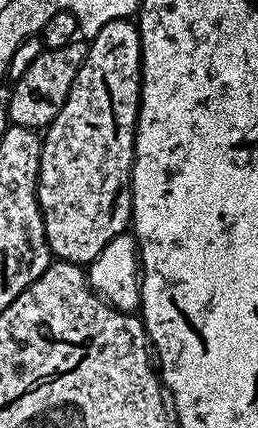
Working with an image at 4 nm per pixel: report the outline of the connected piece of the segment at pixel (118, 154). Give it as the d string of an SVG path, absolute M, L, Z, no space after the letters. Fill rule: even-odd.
M107 21L88 44L85 63L77 71L63 109L55 121L44 128L41 160L37 174L37 204L45 226L45 240L58 260L88 265L111 241L131 223L133 189L133 138L137 132L137 105L141 101L141 75L133 75L133 47L128 41L118 49L113 42L122 38L118 21Z

